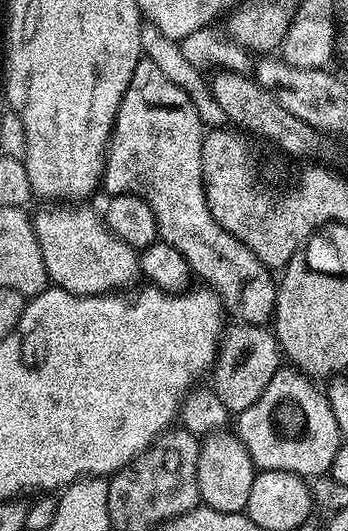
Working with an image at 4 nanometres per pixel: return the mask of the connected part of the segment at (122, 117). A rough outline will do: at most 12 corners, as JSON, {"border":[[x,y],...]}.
{"border":[[147,58],[105,154],[104,191],[151,206],[157,235],[246,324],[274,273],[211,214],[206,129]]}

